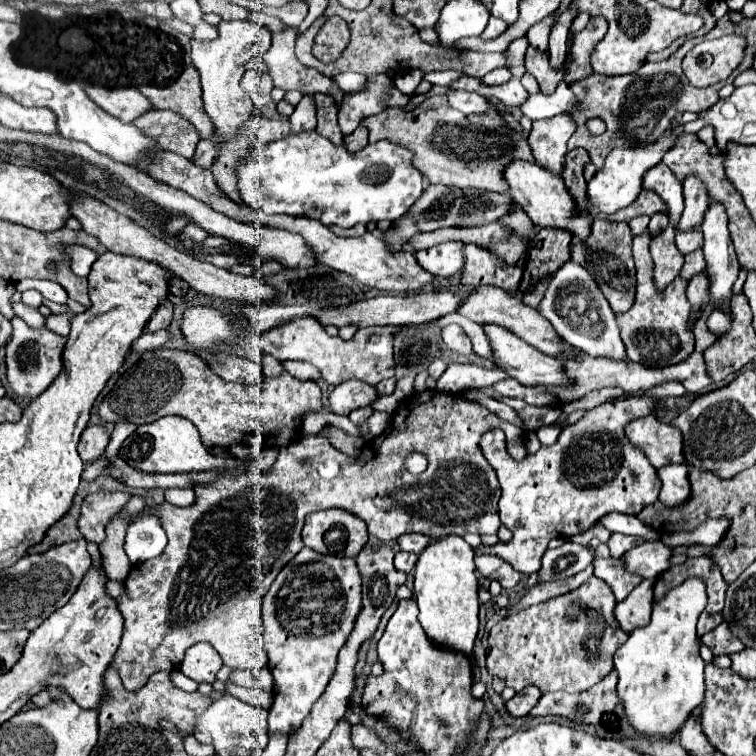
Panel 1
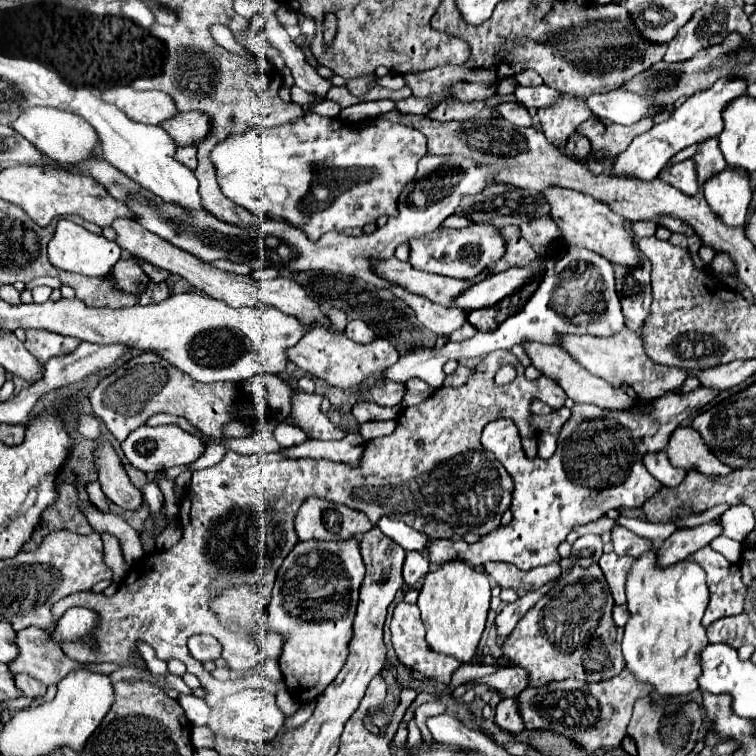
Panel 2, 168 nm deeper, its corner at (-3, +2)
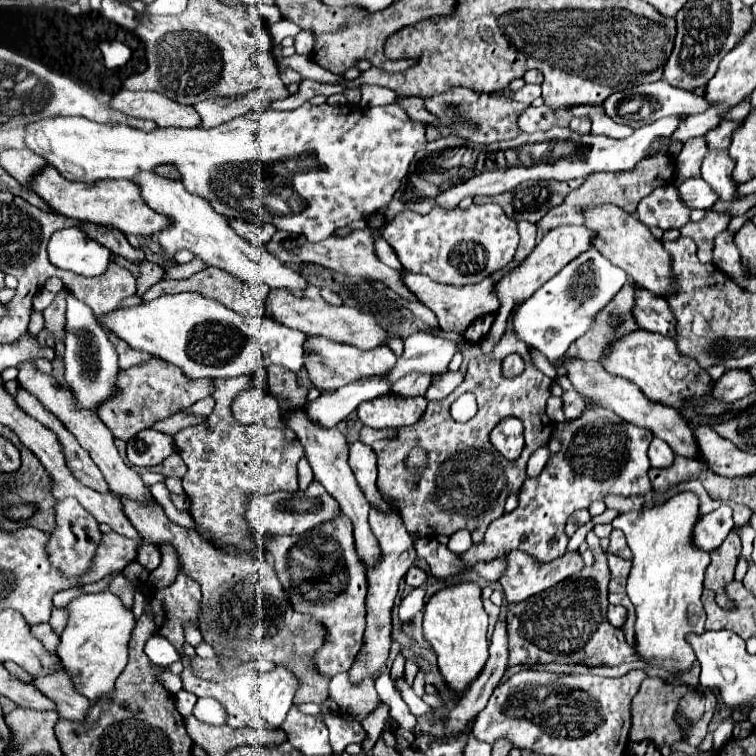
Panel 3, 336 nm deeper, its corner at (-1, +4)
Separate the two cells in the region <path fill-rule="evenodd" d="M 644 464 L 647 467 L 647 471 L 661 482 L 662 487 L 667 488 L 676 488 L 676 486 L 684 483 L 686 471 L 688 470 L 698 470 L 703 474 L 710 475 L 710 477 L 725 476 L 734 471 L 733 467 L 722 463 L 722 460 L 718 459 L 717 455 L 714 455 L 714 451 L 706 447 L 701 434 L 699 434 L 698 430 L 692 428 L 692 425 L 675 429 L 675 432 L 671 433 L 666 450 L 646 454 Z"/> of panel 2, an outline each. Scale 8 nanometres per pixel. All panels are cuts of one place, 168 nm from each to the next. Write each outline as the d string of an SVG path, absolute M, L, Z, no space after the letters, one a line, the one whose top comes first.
M692 425L678 427L671 433L665 453L672 466L686 471L698 470L710 477L725 476L734 471L706 447L701 434Z
M663 450L646 454L644 464L647 471L661 482L662 487L676 488L684 483L686 470L672 466L667 453Z

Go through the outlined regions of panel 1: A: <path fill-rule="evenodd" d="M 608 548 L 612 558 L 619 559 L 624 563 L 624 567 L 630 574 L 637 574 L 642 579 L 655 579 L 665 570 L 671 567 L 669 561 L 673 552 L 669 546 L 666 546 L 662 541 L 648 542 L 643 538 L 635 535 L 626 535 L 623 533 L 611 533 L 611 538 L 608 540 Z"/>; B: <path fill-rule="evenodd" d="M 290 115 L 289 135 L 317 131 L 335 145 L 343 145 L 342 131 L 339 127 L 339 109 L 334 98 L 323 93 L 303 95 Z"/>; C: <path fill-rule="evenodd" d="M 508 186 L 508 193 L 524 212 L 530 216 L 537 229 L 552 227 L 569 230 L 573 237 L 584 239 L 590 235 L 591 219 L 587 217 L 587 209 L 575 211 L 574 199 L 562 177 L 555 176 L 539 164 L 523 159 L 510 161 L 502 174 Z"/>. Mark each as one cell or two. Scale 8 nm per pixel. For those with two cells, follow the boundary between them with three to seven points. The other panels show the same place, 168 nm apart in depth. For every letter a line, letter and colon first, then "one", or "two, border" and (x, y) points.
A: two, border (645, 541), (628, 549), (618, 558)
B: two, border (313, 95), (312, 100), (316, 116), (315, 130)
C: one

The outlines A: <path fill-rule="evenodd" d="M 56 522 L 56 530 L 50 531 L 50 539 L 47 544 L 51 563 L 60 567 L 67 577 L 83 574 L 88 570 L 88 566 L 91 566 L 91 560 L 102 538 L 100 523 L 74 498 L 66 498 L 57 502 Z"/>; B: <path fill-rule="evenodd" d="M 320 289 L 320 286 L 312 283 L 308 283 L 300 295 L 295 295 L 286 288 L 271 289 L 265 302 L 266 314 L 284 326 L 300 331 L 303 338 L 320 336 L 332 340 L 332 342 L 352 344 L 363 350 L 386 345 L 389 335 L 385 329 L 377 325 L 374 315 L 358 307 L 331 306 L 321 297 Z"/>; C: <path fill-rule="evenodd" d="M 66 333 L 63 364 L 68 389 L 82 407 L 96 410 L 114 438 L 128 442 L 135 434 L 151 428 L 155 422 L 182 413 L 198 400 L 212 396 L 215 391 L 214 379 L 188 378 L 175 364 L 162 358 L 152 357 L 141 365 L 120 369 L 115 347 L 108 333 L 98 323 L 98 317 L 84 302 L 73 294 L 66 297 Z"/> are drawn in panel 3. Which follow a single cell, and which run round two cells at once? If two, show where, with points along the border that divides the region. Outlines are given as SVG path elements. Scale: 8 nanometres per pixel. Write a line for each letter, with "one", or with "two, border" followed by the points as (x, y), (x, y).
A: one
B: one
C: two, border (120, 369), (115, 374), (114, 393), (104, 399), (96, 409)

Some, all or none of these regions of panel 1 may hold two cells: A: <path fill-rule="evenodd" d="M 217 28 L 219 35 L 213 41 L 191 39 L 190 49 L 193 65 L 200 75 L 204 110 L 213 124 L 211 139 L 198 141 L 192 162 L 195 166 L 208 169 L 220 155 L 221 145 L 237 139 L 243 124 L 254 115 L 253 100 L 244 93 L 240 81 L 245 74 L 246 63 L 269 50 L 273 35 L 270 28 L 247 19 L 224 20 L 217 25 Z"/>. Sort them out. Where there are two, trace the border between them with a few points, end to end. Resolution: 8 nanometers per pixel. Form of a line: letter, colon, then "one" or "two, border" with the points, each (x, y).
A: one

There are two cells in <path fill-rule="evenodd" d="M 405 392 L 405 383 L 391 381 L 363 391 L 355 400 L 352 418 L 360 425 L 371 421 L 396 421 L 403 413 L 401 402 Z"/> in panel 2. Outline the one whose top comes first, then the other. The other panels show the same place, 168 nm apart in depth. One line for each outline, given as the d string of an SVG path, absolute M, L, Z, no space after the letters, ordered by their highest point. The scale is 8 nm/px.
M387 381L387 383L363 391L357 400L368 400L379 404L379 406L392 407L401 405L405 392L405 383Z
M355 400L352 408L352 418L356 419L358 424L371 421L394 420L401 417L403 406L395 405L392 407L379 406L377 403L368 400Z

